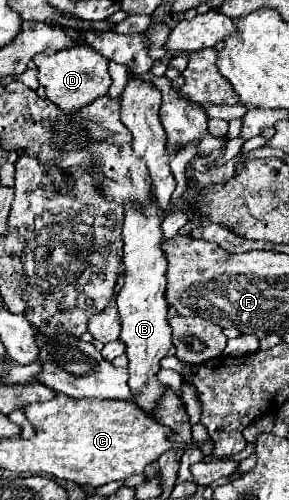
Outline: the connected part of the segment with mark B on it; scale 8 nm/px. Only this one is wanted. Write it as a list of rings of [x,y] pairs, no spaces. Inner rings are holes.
[[[130,204],[124,212],[124,286],[118,294],[118,314],[120,314],[120,340],[126,346],[128,356],[128,386],[134,392],[132,402],[146,410],[146,414],[154,416],[154,404],[162,398],[162,384],[156,380],[156,372],[160,370],[160,360],[172,348],[170,326],[168,326],[168,302],[164,298],[166,288],[166,256],[162,252],[162,218],[160,216],[144,216],[140,206]]]

